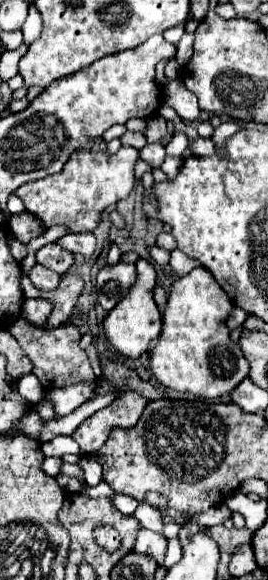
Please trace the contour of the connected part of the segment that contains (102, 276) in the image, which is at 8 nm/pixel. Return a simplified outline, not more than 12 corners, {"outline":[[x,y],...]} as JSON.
{"outline":[[135,264],[105,266],[97,300],[113,310],[135,282]]}

